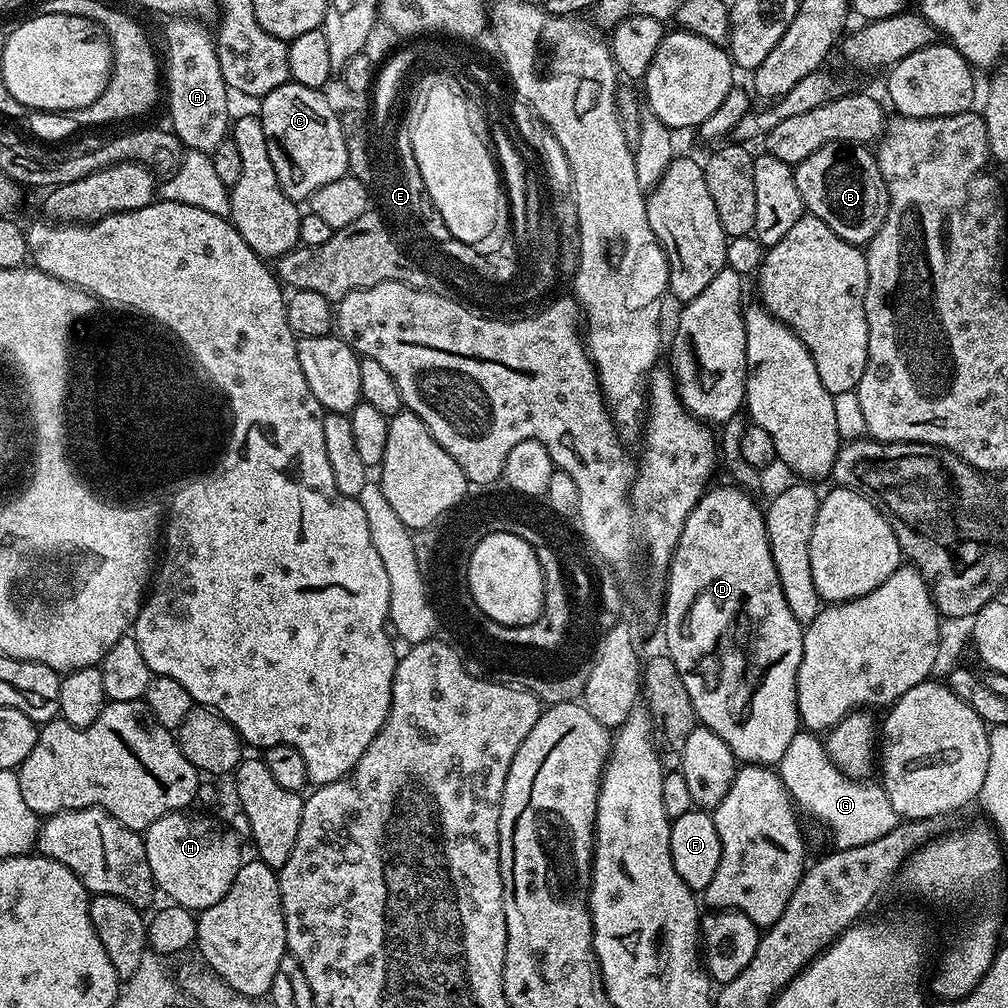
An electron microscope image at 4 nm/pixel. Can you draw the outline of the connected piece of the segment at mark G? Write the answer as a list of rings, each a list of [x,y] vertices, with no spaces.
[[[807,730],[796,732],[794,738],[790,738],[790,746],[786,746],[786,754],[782,754],[778,771],[780,781],[797,805],[816,808],[817,818],[832,831],[836,848],[866,846],[866,842],[874,842],[882,838],[882,834],[890,834],[898,822],[896,812],[881,785],[853,780],[838,770],[835,762],[828,757],[819,735]]]

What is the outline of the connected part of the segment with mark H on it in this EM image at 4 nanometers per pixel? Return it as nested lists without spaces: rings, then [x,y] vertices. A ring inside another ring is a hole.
[[[191,811],[167,812],[158,822],[144,829],[144,845],[146,846],[146,862],[150,862],[150,874],[153,885],[169,896],[172,904],[181,904],[184,908],[203,910],[214,906],[226,890],[234,882],[234,874],[238,874],[242,863],[240,856],[241,837],[227,823],[219,824],[208,816],[191,816]]]

